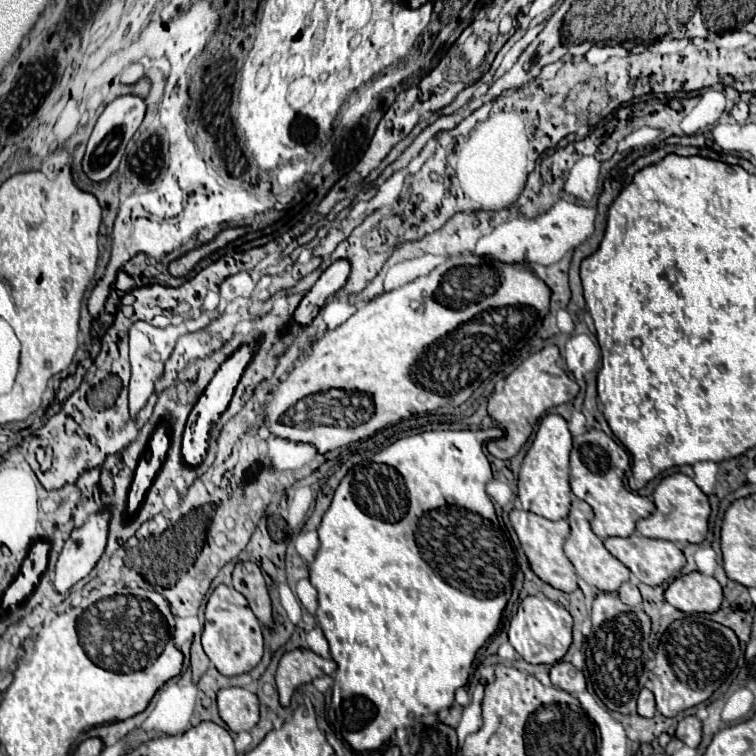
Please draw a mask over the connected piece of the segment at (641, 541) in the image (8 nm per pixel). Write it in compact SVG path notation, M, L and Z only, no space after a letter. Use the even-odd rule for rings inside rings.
M632 534L626 538L606 538L604 540L606 550L616 556L640 582L656 586L662 582L668 582L672 578L676 578L682 570L682 566L686 564L686 558L682 554L682 550L668 540L652 540L652 538L644 538L640 534Z

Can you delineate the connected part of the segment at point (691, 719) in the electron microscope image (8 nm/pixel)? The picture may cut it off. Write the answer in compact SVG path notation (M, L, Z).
M684 716L676 726L676 738L690 748L698 748L702 736L702 722L696 716Z

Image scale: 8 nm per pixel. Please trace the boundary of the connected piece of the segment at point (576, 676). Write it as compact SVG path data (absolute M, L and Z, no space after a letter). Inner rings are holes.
M558 662L552 666L550 670L550 680L554 686L570 692L570 694L578 694L586 690L586 678L580 670L576 670L570 662Z

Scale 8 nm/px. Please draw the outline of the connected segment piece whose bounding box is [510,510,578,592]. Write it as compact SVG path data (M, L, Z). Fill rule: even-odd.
M512 510L510 512L510 524L512 528L516 530L518 538L520 538L520 544L522 544L522 550L524 554L528 556L530 560L530 566L534 570L534 574L544 580L546 584L554 586L556 590L562 590L562 592L574 592L578 588L576 580L576 572L574 572L574 566L570 564L570 560L564 556L564 540L566 536L570 534L570 526L566 520L558 520L558 522L552 522L552 520L546 520L534 512L524 512L524 510Z

